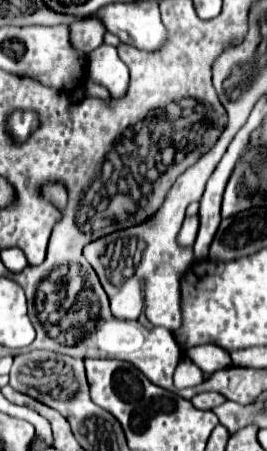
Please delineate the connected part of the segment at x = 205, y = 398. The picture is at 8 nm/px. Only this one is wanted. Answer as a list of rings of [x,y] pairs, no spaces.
[[[203,391],[203,393],[197,393],[191,401],[193,401],[193,405],[197,409],[213,409],[213,407],[221,405],[225,401],[225,397],[219,395],[219,393],[205,393]]]

